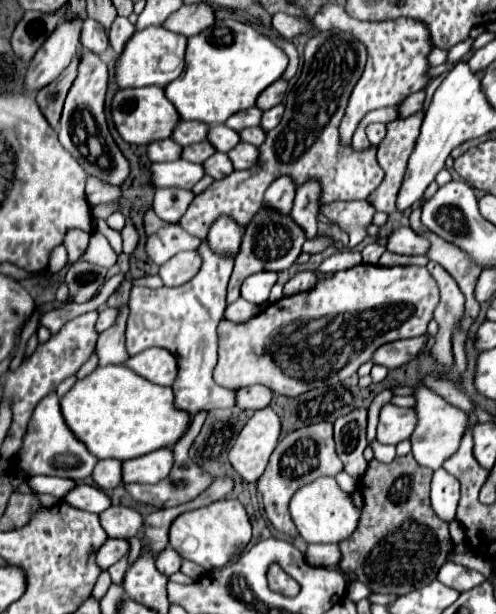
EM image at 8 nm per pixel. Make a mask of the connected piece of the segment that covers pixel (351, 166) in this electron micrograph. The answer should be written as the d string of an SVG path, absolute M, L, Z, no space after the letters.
M336 28L316 32L306 42L302 72L286 94L284 118L274 130L266 132L264 144L258 146L258 162L248 170L234 170L226 178L212 182L202 194L194 196L180 220L180 226L188 234L204 240L214 220L230 216L244 232L248 220L252 220L260 210L266 188L280 176L290 176L296 188L308 180L316 180L320 184L320 204L336 200L366 200L384 178L384 170L376 160L376 146L354 150L352 144L344 146L338 134L340 120L348 106L348 96L352 94L356 80L362 76L364 66L366 48L360 40Z

